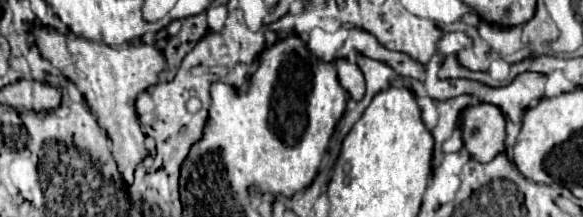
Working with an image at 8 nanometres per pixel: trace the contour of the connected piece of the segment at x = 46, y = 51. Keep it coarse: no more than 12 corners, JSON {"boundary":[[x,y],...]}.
{"boundary":[[47,26],[41,56],[77,84],[123,180],[149,156],[135,100],[161,50],[113,48]]}

